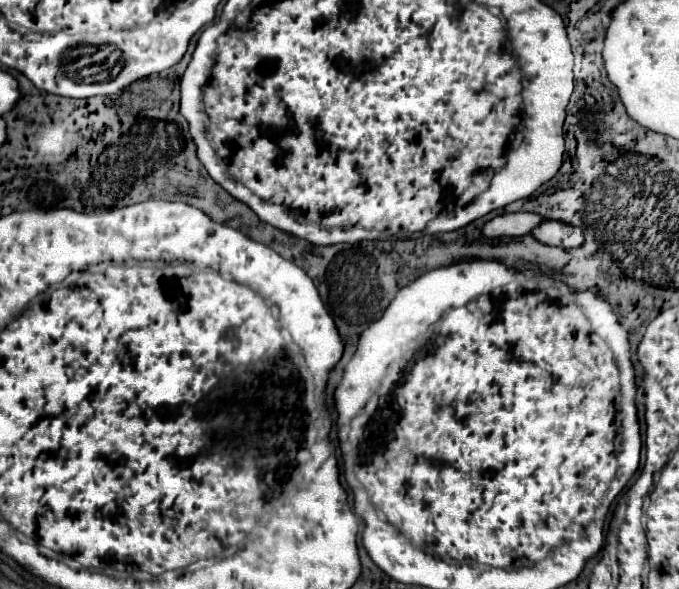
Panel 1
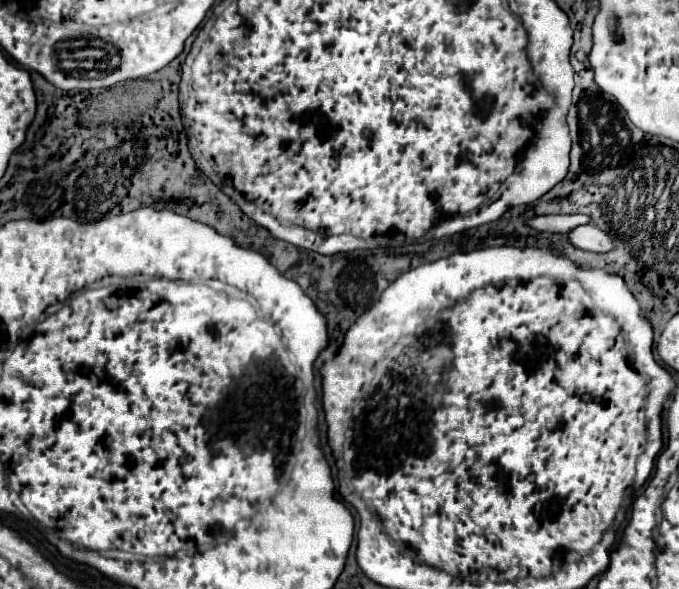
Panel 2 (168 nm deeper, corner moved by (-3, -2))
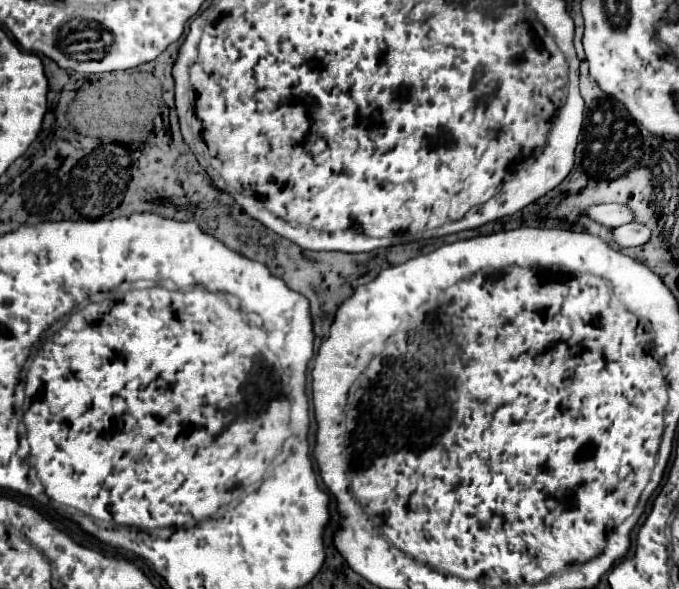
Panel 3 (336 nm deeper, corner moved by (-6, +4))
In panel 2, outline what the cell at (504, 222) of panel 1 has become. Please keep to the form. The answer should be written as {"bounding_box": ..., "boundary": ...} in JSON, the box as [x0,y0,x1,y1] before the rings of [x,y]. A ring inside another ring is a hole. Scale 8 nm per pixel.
{"bounding_box":[529,215,593,233],"boundary":[[[543,215],[543,217],[533,217],[529,225],[537,231],[551,231],[551,233],[569,233],[579,225],[587,225],[593,219],[589,215]]]}

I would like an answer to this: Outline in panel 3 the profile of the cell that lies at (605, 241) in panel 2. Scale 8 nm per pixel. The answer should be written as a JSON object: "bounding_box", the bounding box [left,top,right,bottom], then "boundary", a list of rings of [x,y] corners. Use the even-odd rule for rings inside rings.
{"bounding_box":[610,223,650,247],"boundary":[[[626,223],[622,227],[610,229],[610,235],[612,235],[614,243],[620,247],[634,247],[634,245],[642,245],[650,239],[650,229],[646,229],[640,223]]]}

